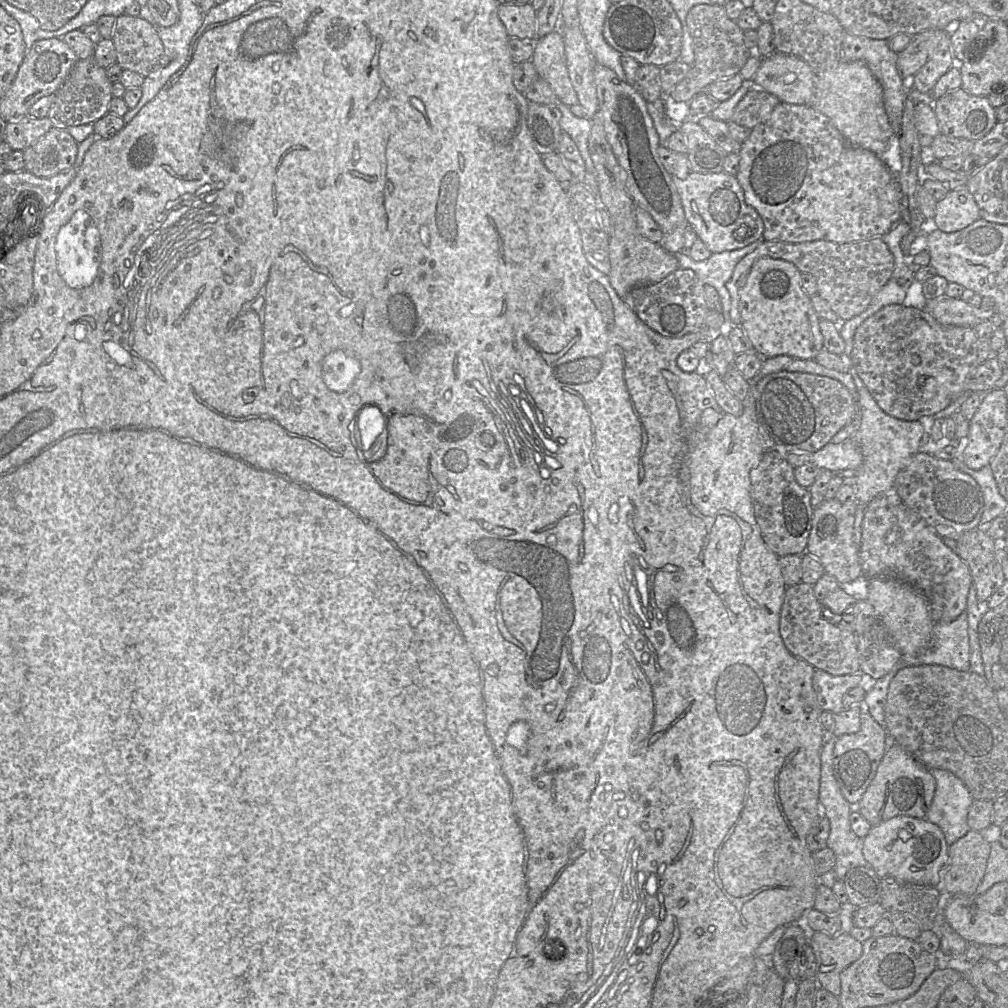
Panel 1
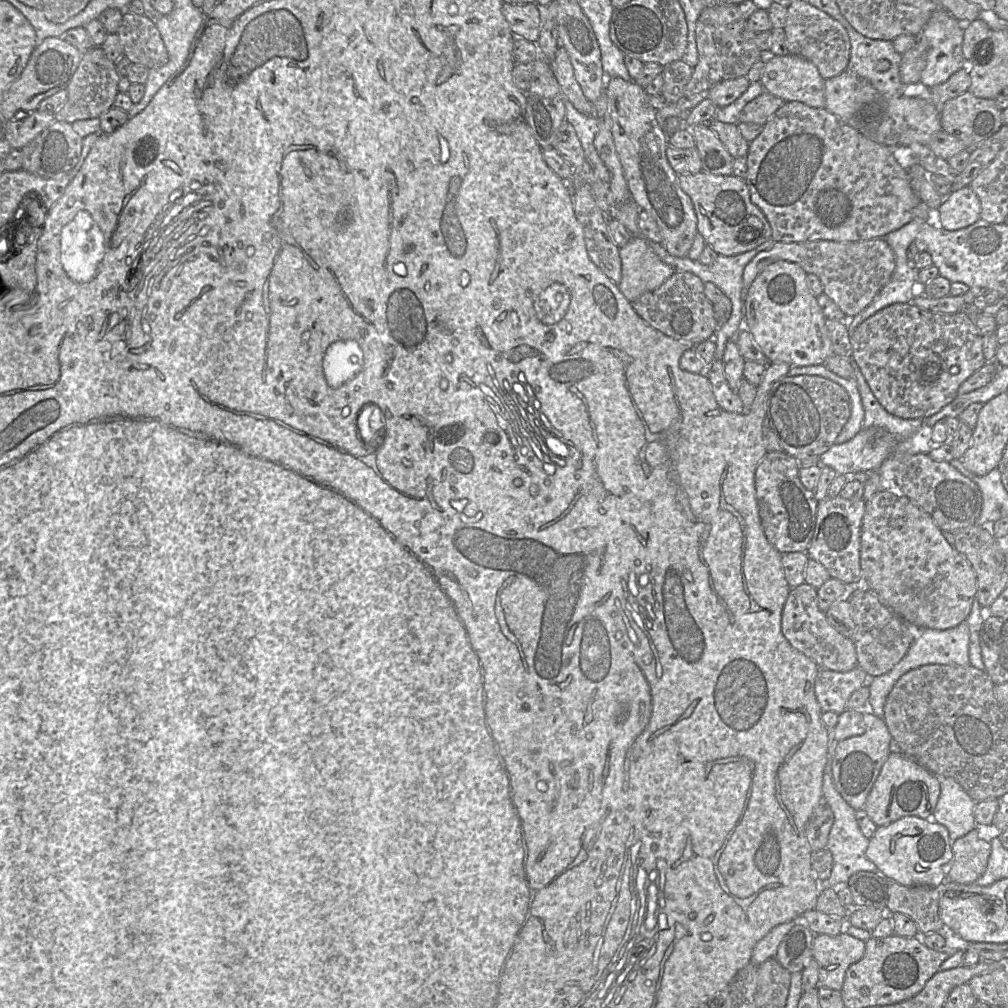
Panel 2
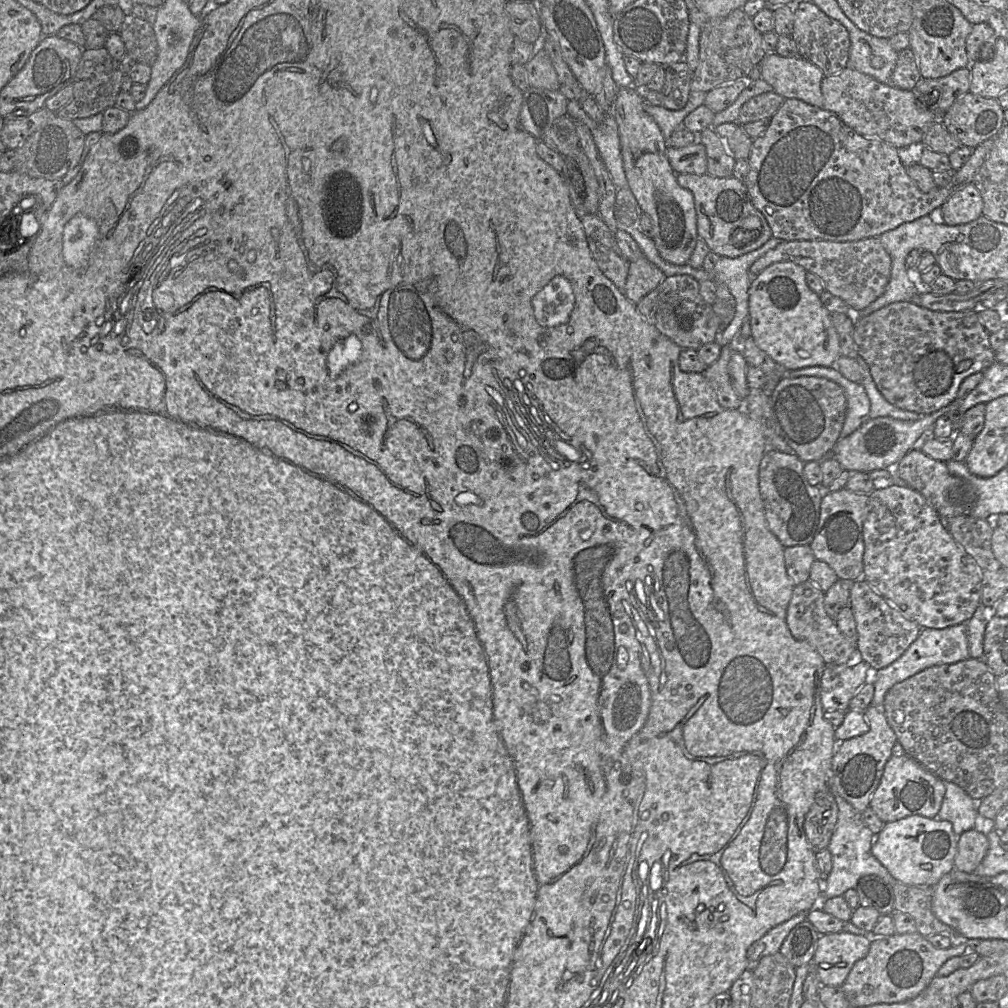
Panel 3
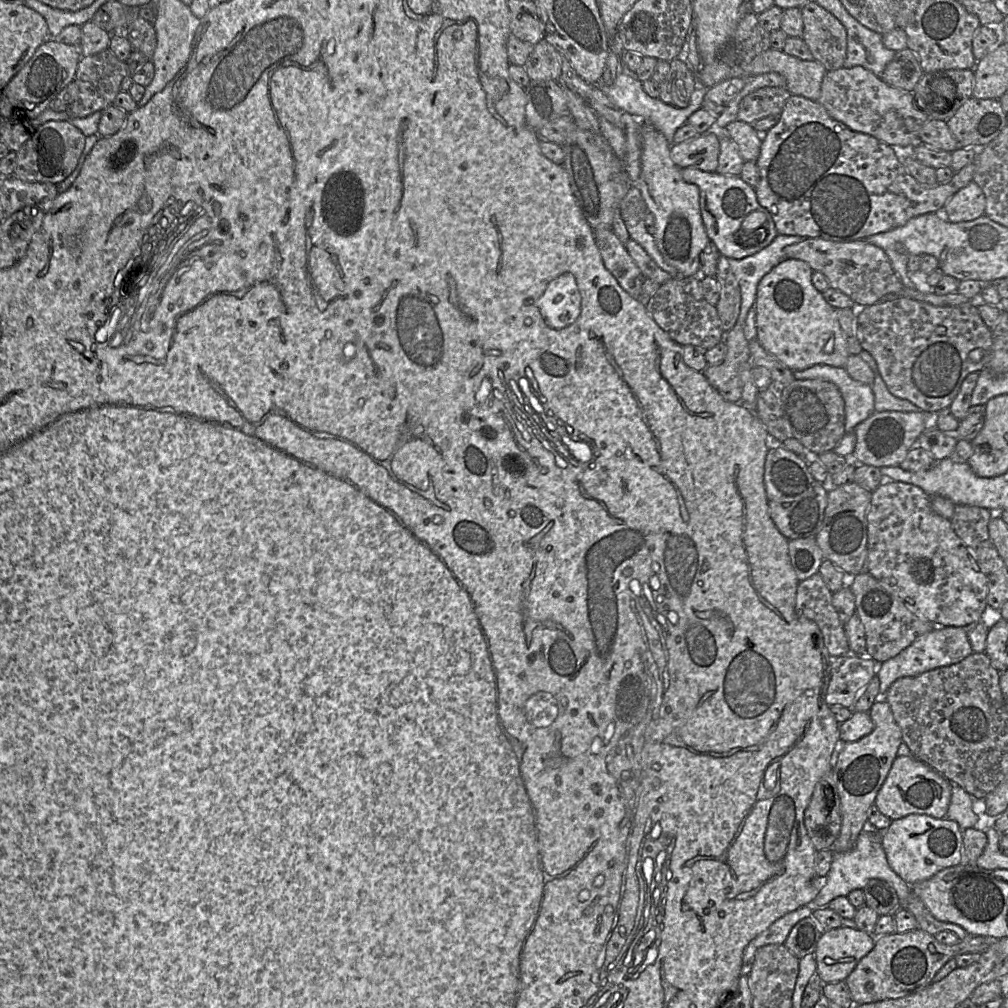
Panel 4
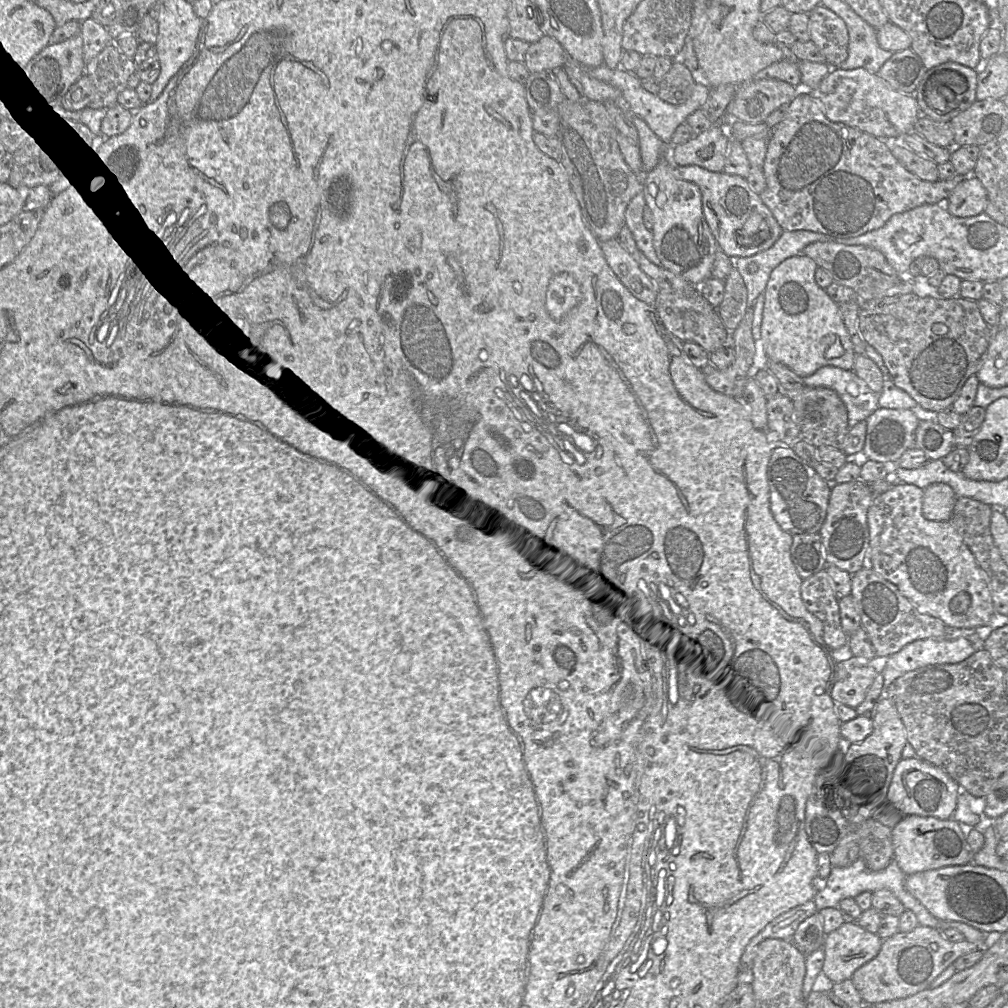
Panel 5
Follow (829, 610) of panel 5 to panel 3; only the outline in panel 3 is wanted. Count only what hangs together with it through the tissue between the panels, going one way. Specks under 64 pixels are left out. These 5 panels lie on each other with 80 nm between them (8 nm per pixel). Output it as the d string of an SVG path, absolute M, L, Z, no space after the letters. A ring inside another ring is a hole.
M808 579L793 588L787 607L786 623L794 638L807 641L821 655L826 664L845 664L854 656L857 647L838 629L836 622L826 612L824 594Z

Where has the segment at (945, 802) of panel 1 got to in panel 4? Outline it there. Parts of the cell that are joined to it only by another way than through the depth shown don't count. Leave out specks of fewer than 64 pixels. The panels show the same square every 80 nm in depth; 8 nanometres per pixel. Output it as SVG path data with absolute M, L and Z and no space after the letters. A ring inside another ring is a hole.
M952 785L951 798L946 818L958 823L962 830L976 828L985 830L983 822L972 810L973 798L965 790L957 785Z

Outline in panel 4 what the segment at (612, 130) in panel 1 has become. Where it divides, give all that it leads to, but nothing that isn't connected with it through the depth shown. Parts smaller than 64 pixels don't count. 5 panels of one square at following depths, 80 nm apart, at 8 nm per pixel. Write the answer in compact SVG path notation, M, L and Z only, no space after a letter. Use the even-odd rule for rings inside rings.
M642 123L639 129L641 137L641 171L638 180L633 183L645 201L647 210L655 219L654 240L664 261L674 267L681 277L700 276L699 256L709 237L703 225L700 213L699 188L682 179L680 169L670 158L670 144L665 136L652 125Z

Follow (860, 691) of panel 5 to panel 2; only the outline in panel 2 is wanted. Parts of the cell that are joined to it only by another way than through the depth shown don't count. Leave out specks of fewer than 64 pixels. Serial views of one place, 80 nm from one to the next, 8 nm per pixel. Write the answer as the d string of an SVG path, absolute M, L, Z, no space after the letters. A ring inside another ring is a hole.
M859 666L847 672L820 668L815 680L815 695L821 710L842 713L849 697L864 685L866 677L867 673Z

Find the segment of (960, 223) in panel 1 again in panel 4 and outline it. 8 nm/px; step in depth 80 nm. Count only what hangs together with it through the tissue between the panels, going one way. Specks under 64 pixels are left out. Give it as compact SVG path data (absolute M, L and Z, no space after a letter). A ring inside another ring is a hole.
M972 180L944 205L946 220L952 223L974 220L985 214L985 206L983 190Z

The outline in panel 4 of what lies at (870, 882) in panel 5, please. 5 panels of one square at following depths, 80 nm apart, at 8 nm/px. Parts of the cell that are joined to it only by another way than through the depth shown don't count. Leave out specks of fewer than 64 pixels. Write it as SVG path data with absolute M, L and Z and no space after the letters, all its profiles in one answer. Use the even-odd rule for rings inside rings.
M865 826L859 834L854 847L847 852L833 852L830 871L819 886L819 892L812 902L806 906L812 911L828 908L828 904L835 898L846 896L856 889L863 889L868 881L877 878L888 882L896 891L901 908L911 893L911 887L900 878L889 866L885 851L881 844L881 833L871 827Z

